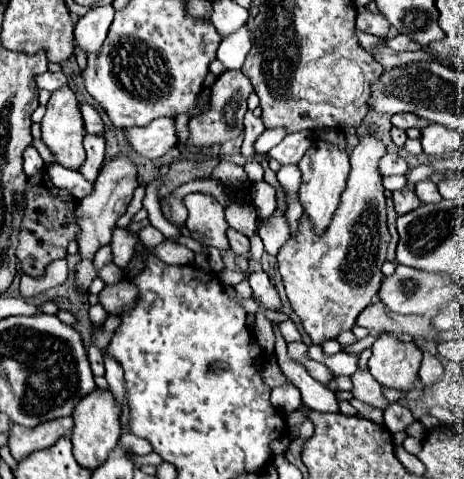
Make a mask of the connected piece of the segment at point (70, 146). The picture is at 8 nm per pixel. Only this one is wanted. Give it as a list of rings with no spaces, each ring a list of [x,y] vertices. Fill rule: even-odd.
[[[64,85],[60,89],[56,89],[46,105],[46,115],[42,119],[42,141],[50,147],[50,151],[54,153],[56,161],[62,167],[68,169],[78,169],[84,163],[84,147],[82,147],[82,139],[86,135],[86,129],[82,127],[82,119],[80,119],[80,103],[76,93]]]

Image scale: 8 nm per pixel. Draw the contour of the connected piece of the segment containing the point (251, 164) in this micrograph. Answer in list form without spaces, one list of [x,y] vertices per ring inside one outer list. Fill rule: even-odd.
[[[248,161],[248,163],[244,165],[244,171],[248,173],[248,177],[250,177],[250,181],[252,181],[252,183],[256,183],[256,181],[262,181],[264,169],[262,169],[262,165],[260,165],[258,161]]]

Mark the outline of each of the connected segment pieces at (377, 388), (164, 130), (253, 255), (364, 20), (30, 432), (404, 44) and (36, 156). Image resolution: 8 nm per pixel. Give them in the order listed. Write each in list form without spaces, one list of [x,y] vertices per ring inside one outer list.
[[[356,371],[352,375],[352,395],[372,409],[384,411],[390,405],[390,401],[382,393],[382,385],[370,375],[370,371]]]
[[[160,117],[148,123],[146,127],[132,127],[126,129],[126,137],[132,149],[146,159],[160,159],[166,155],[170,147],[176,145],[176,127],[174,119]]]
[[[256,232],[250,239],[250,259],[260,262],[261,257],[264,253],[263,242]]]
[[[362,7],[362,9],[358,9],[356,27],[364,33],[370,33],[370,35],[376,35],[376,37],[384,39],[388,29],[390,29],[390,23],[382,13],[372,13],[366,7]]]
[[[62,417],[54,421],[46,421],[32,429],[22,425],[10,427],[10,451],[16,461],[22,461],[30,453],[38,449],[46,449],[54,445],[62,435],[72,433],[72,417]]]
[[[396,35],[394,39],[386,39],[386,47],[390,47],[392,51],[418,51],[420,49],[418,43],[414,43],[406,35]]]
[[[26,147],[26,151],[24,151],[24,173],[30,177],[30,175],[34,175],[36,171],[40,171],[44,167],[44,161],[42,161],[42,157],[40,157],[40,153],[36,151],[36,147]]]

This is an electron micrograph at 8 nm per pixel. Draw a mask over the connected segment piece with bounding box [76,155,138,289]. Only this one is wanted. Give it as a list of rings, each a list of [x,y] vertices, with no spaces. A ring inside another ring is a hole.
[[[116,155],[112,161],[108,161],[102,167],[102,171],[100,171],[96,183],[94,183],[94,191],[86,199],[80,201],[78,211],[76,211],[78,225],[82,229],[80,235],[78,235],[78,247],[80,247],[82,261],[76,267],[76,283],[78,283],[80,289],[88,289],[92,279],[96,279],[96,267],[92,265],[94,253],[102,245],[110,243],[112,229],[114,229],[116,221],[126,213],[126,207],[130,205],[136,187],[138,187],[138,167],[136,167],[136,163],[126,155]]]

